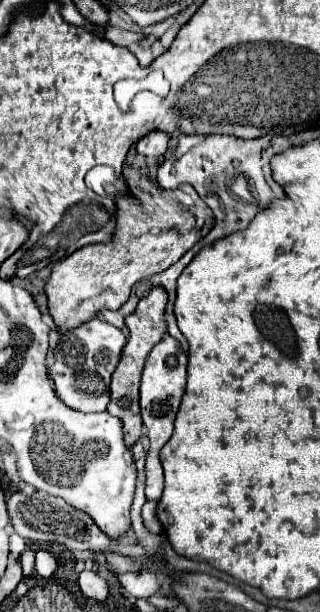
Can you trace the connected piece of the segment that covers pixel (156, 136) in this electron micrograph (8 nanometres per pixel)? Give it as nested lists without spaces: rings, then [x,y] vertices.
[[[151,131],[137,143],[137,153],[147,157],[163,157],[169,145],[169,135],[165,131]]]

